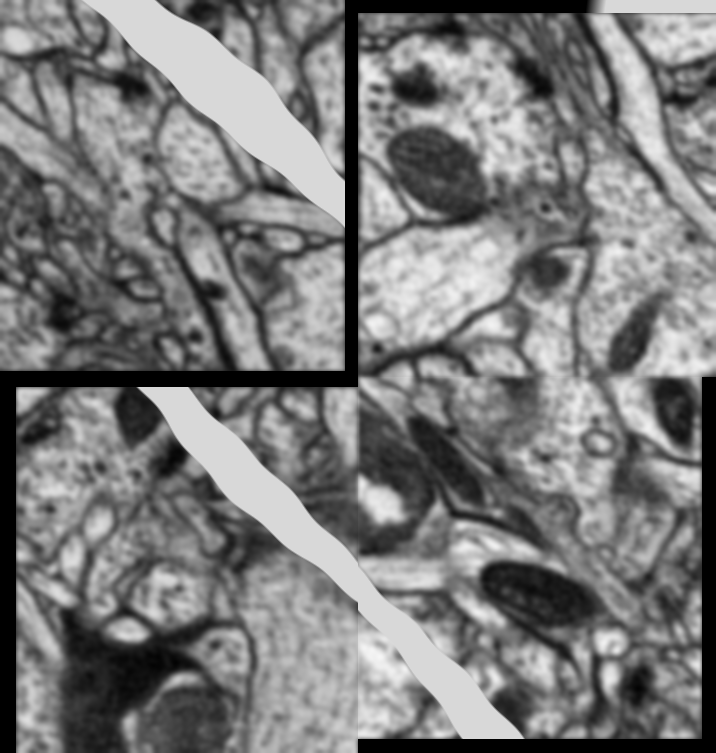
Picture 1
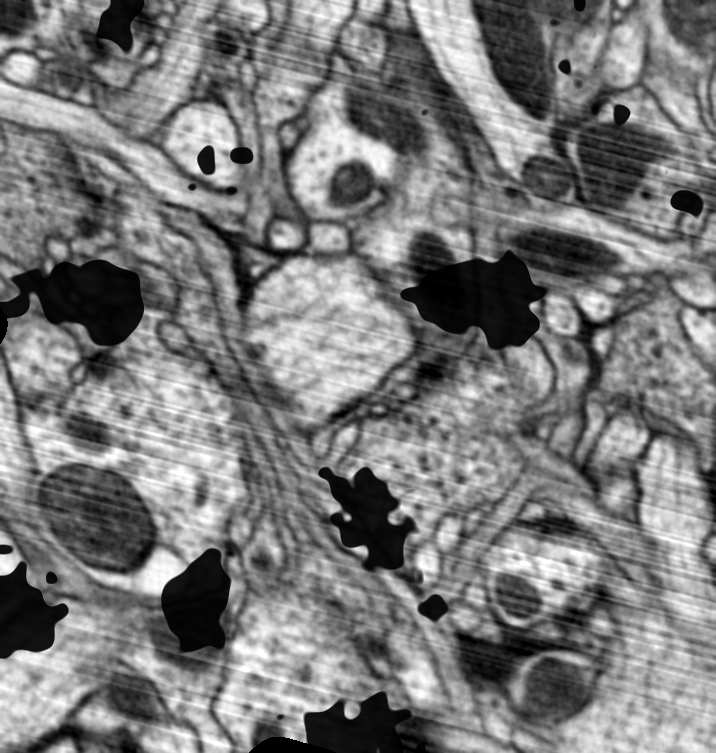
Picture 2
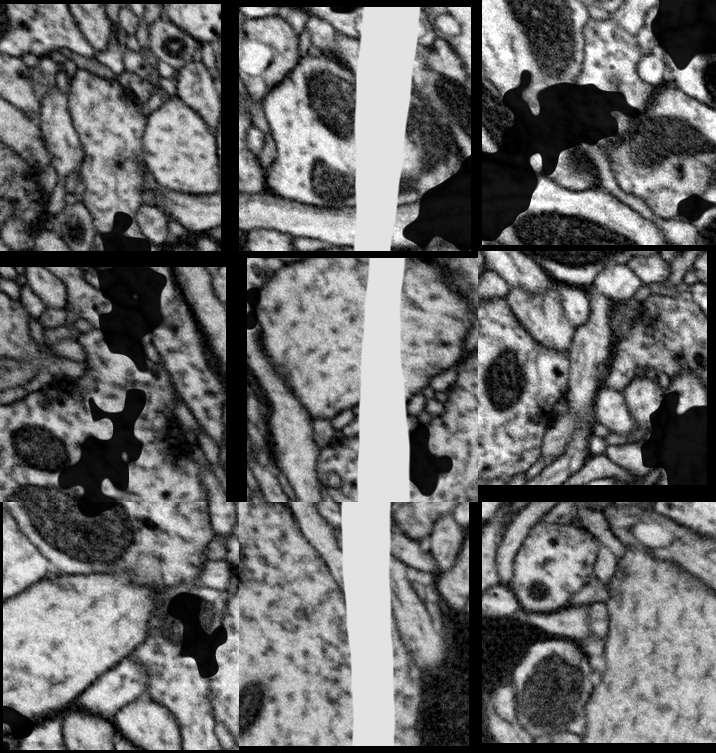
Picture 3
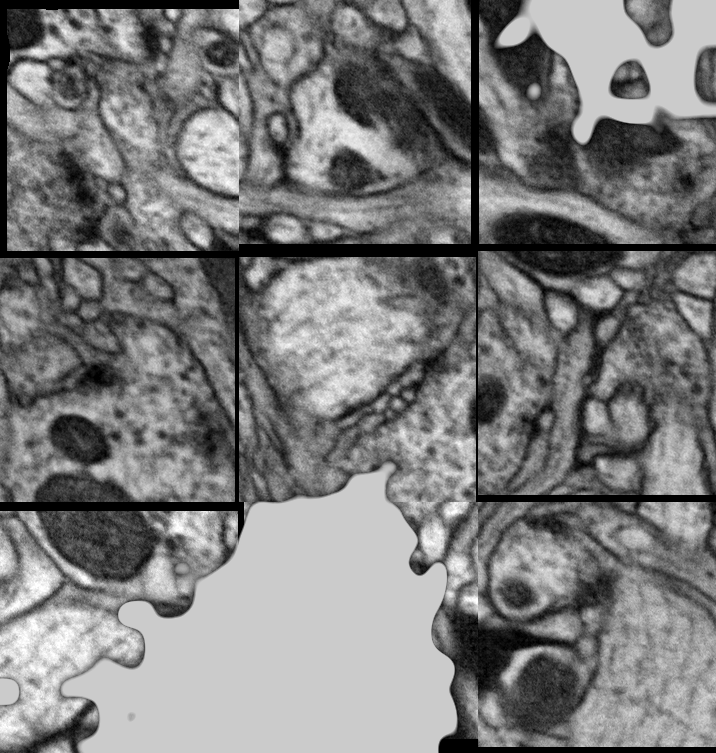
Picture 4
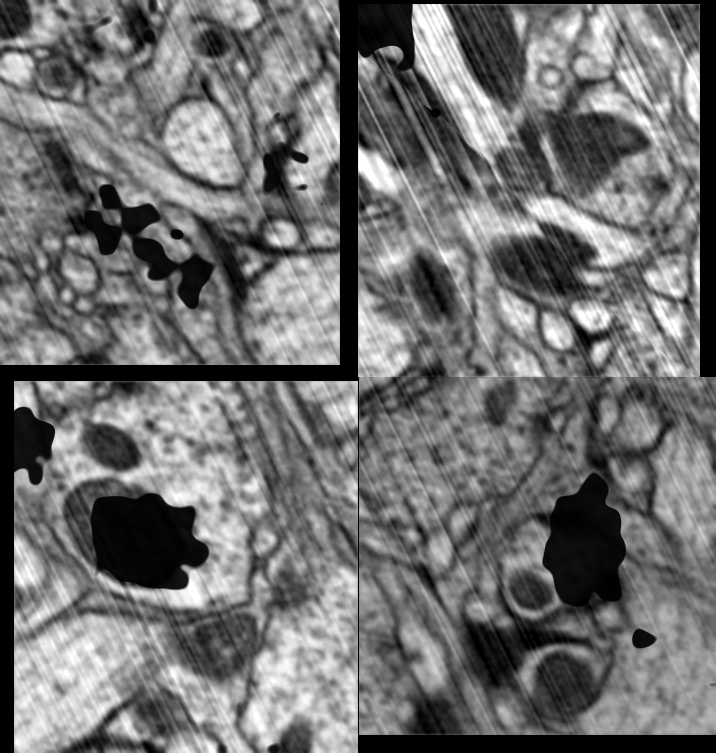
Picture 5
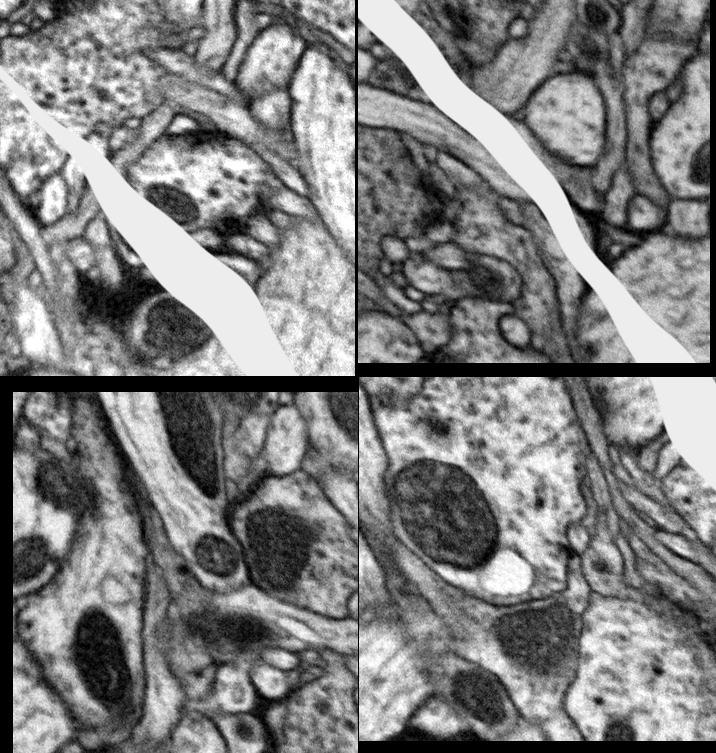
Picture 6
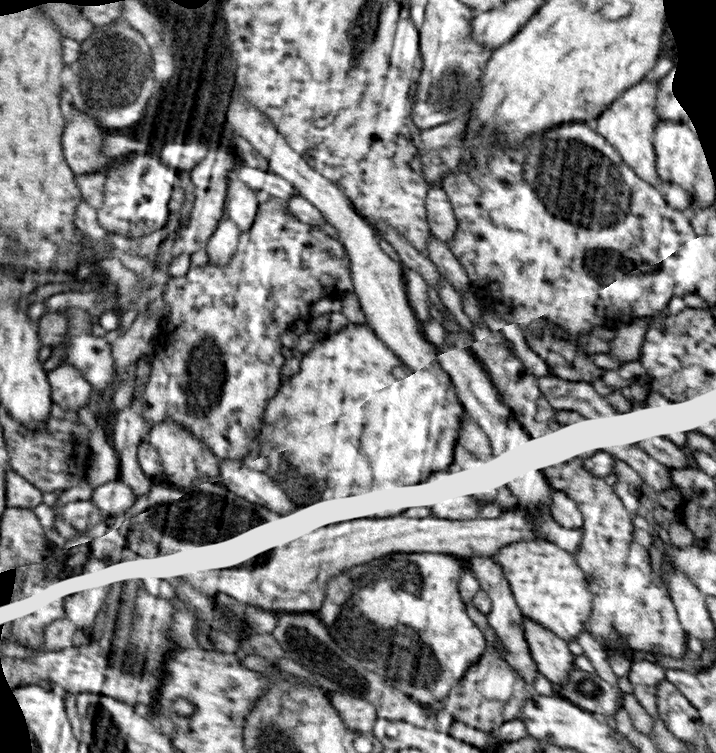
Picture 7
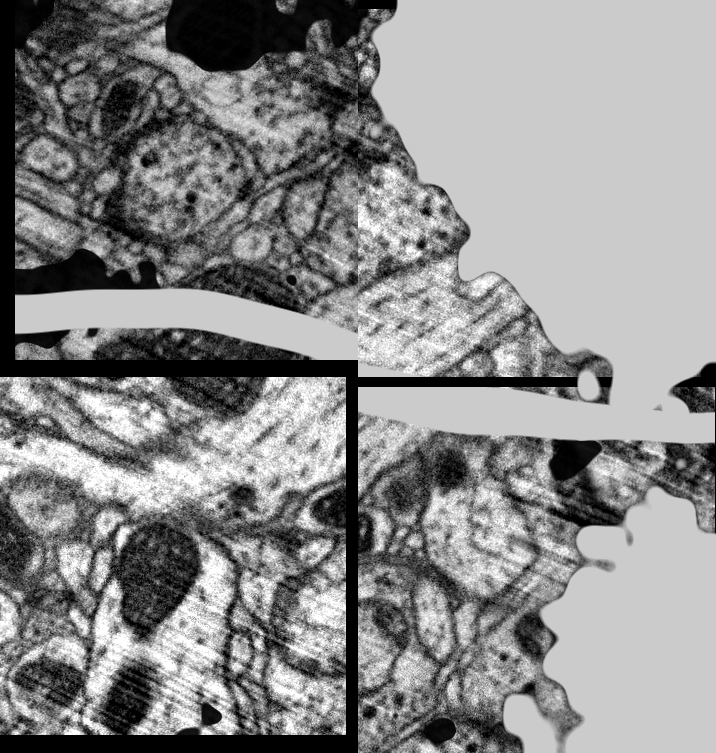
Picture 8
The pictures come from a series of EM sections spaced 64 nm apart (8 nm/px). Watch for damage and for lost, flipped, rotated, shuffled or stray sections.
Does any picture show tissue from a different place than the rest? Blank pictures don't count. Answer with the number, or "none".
8

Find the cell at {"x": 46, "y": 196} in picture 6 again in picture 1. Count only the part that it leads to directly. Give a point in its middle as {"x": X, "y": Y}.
{"x": 74, "y": 552}

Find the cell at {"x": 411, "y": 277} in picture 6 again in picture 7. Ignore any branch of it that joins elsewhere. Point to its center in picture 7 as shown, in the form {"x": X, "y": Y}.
{"x": 671, "y": 456}

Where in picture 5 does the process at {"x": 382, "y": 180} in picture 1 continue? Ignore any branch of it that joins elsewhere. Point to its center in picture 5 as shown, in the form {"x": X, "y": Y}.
{"x": 65, "y": 589}

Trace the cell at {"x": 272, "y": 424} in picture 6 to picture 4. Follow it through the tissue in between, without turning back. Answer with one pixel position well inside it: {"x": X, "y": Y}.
{"x": 641, "y": 15}

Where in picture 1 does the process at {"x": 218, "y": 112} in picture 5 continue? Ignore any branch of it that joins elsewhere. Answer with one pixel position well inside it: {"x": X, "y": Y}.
{"x": 199, "y": 165}

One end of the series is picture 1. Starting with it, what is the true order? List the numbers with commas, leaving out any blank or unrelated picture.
1, 7, 3, 4, 5, 2, 6

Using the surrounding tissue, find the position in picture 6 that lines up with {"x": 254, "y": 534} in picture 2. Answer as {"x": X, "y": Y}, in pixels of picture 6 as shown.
{"x": 591, "y": 540}

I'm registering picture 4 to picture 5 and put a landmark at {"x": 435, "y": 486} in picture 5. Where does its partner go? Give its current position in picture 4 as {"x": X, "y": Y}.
{"x": 421, "y": 500}

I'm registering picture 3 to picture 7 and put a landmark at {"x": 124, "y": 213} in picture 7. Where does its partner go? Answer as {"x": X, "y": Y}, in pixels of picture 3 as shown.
{"x": 568, "y": 552}

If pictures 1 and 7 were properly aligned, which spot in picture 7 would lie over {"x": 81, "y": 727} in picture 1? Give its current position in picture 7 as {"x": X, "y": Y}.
{"x": 209, "y": 63}

